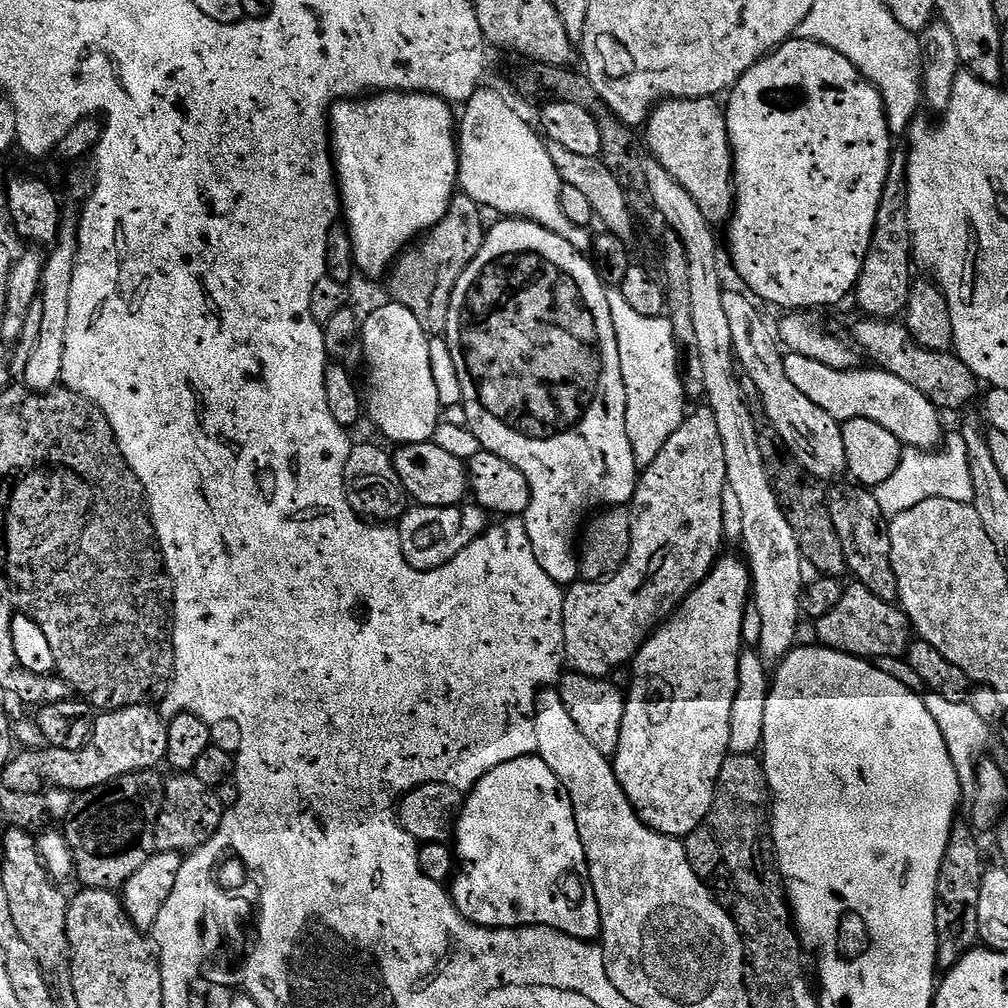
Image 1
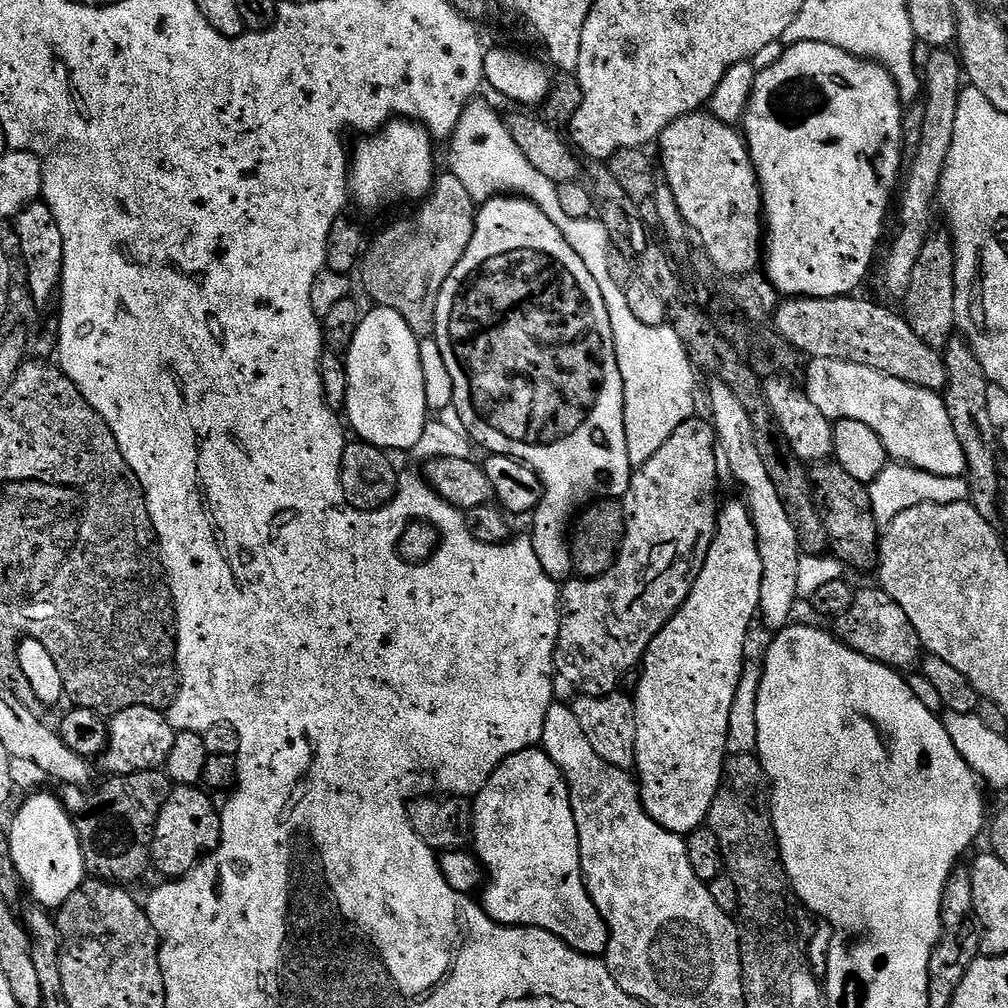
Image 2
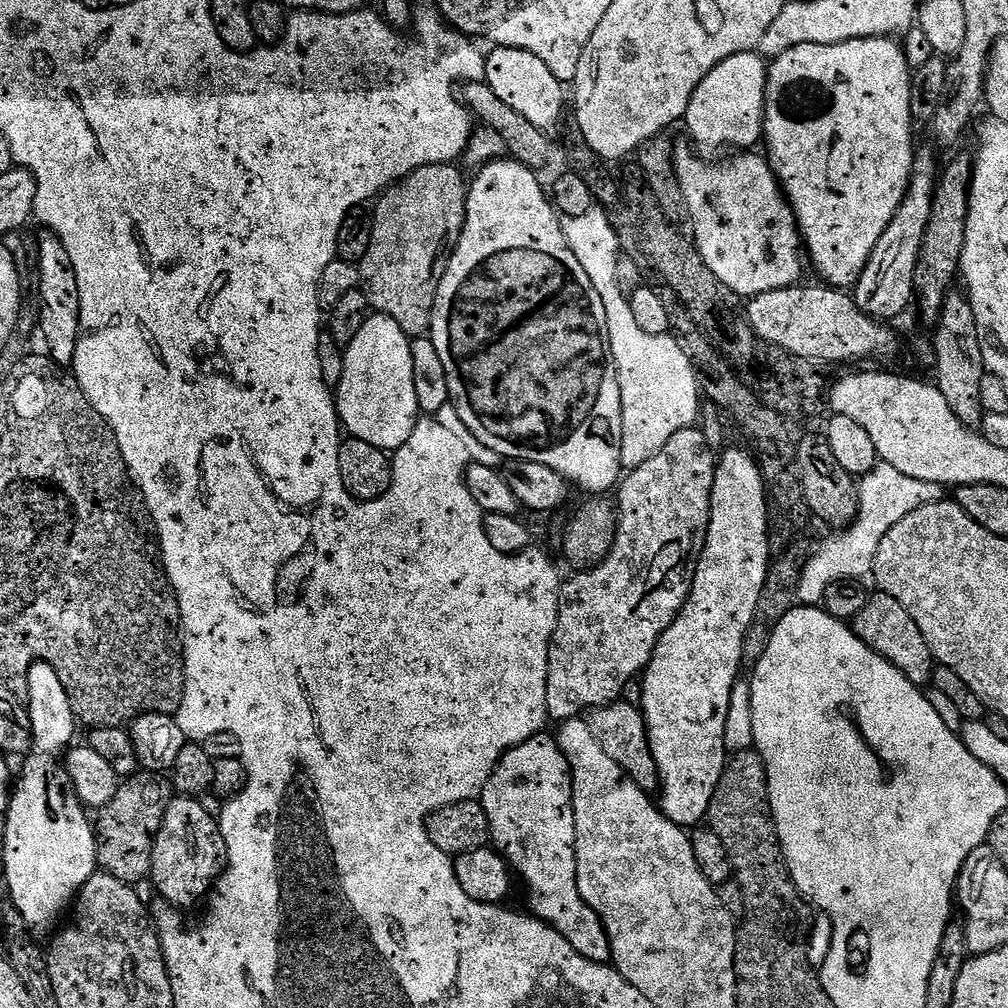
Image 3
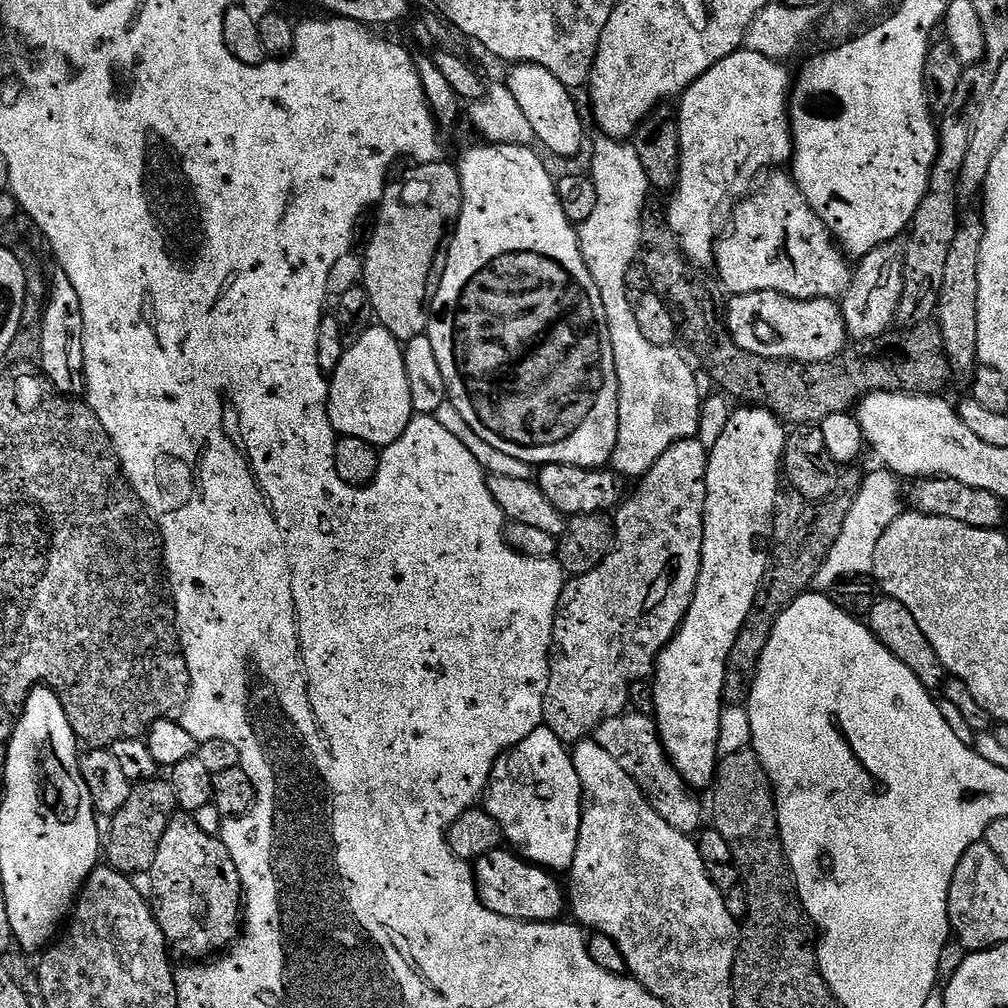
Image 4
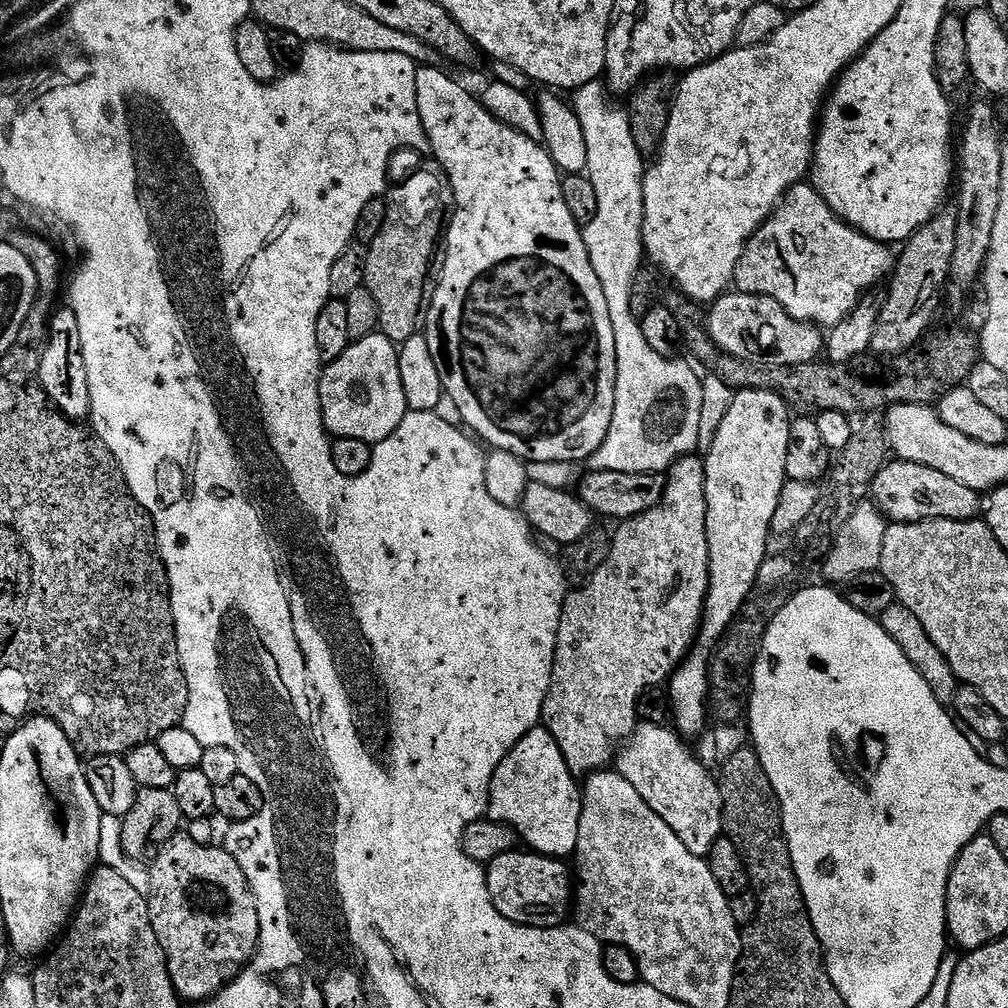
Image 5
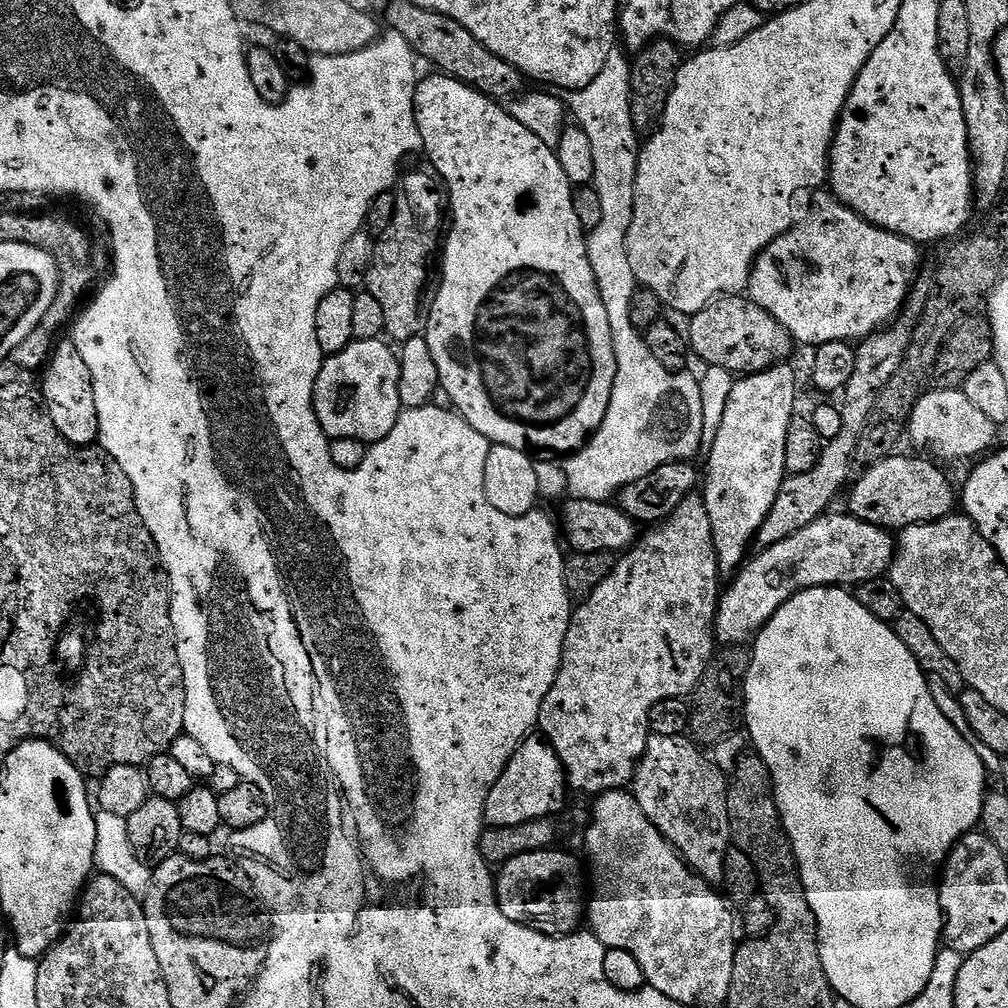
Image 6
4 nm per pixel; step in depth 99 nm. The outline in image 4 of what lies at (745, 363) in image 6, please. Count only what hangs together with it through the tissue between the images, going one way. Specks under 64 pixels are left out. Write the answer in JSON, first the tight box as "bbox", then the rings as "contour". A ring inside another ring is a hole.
{"bbox":[726,292,850,364],"contour":[[[755,292],[732,296],[729,299],[726,323],[728,332],[736,345],[743,352],[758,354],[771,360],[790,360],[797,364],[817,364],[823,360],[833,360],[844,351],[850,337],[846,330],[844,315],[840,313],[840,305],[835,299],[830,300],[795,300],[777,292]]]}

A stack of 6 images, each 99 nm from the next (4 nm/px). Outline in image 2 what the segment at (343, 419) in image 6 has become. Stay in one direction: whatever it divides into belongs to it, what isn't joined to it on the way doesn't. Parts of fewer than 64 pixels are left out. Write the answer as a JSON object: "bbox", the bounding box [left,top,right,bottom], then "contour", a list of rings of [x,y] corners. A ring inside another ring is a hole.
{"bbox":[346,306,430,453],"contour":[[[379,306],[371,310],[373,312],[363,313],[358,334],[354,334],[354,342],[350,342],[350,350],[346,353],[346,424],[360,435],[357,437],[363,443],[393,453],[404,452],[407,448],[409,451],[415,449],[430,419],[426,406],[426,381],[422,378],[421,337],[406,326],[398,310]]]}

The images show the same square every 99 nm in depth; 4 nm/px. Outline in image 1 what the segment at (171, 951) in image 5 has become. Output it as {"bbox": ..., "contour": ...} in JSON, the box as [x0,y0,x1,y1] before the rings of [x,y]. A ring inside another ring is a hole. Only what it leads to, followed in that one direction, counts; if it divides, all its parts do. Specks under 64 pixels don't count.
{"bbox":[156,774,224,854],"contour":[[[191,774],[169,775],[164,781],[164,805],[156,823],[156,851],[188,854],[202,847],[220,829],[224,813],[215,788],[198,782]]]}

